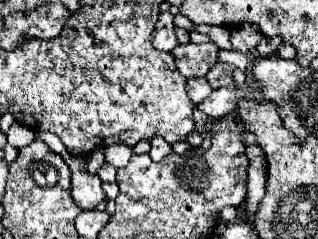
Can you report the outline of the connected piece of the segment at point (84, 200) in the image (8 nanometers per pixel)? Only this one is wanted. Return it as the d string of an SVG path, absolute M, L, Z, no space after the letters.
M65 149L61 153L61 157L65 159L65 163L71 169L71 197L73 197L73 201L83 211L95 209L105 199L99 175L91 177L85 169L85 161L81 157L71 157Z

